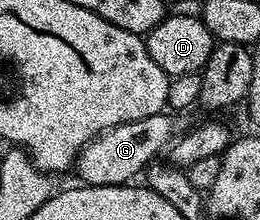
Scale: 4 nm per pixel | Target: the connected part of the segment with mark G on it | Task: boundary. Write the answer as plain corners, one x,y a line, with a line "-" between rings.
168,112
147,115
147,119
135,119
100,133
94,141
88,141
75,162
75,174
81,185
127,185
140,178
154,161
168,150
174,140
173,121

